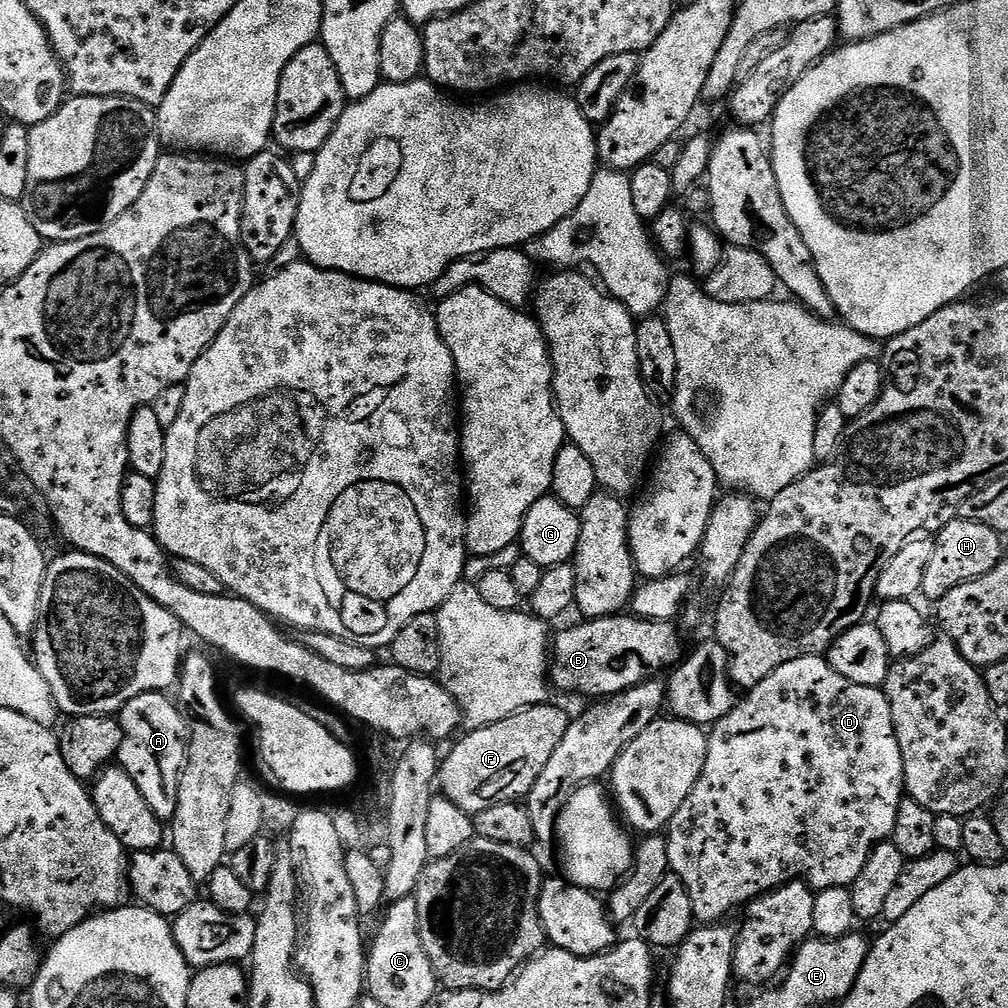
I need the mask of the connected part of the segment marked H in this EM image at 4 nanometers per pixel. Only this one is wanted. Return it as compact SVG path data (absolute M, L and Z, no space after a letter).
M959 518L951 520L938 533L935 533L934 555L926 566L926 575L922 578L920 591L923 599L938 602L954 590L954 586L962 586L974 578L982 578L982 574L990 574L994 566L1005 559L1004 544L1001 533L990 530L990 526L982 526L982 522L970 522Z

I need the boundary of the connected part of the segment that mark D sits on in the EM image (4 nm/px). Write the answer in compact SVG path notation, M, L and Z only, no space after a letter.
M807 656L794 658L794 662L778 666L774 674L758 682L758 686L751 688L745 696L748 697L745 700L743 697L736 707L730 710L730 714L726 714L726 718L711 725L706 766L694 790L690 790L690 798L682 802L682 810L674 814L672 823L666 829L671 875L676 876L682 886L686 886L696 920L701 925L727 921L728 915L735 908L743 909L759 896L767 896L775 888L781 888L791 880L803 880L813 890L851 888L858 874L862 874L866 858L870 858L872 851L891 837L894 822L898 822L898 806L906 798L902 750L898 746L890 702L883 688L858 686L858 682L842 678L842 674L838 674L838 670L834 670L824 656Z

